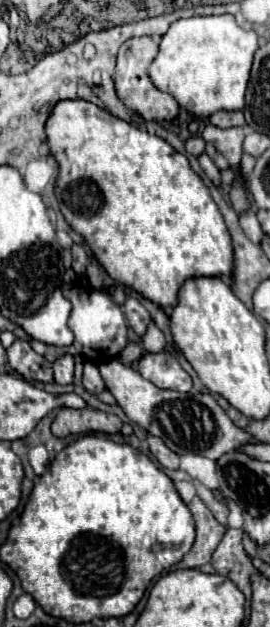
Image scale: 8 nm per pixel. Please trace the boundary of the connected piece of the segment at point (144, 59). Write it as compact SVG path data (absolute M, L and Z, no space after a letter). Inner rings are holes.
M147 35L125 41L117 55L117 67L115 67L115 77L113 77L115 91L117 91L117 97L125 103L125 107L135 111L137 115L141 115L145 121L171 121L177 117L179 105L175 103L175 99L169 93L159 91L147 75L147 69L149 69L153 57L157 55L157 49L159 49L157 39L147 37Z

